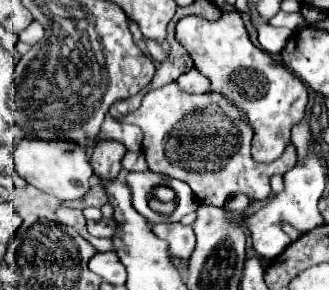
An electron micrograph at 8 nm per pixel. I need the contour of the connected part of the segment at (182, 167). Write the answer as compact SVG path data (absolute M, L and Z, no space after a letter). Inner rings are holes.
M175 81L149 91L143 97L141 107L121 121L141 127L143 155L151 171L185 181L201 203L215 207L223 207L227 197L235 193L245 193L257 201L267 199L271 195L271 175L283 175L297 161L297 149L289 143L277 161L255 163L251 157L253 129L247 117L243 117L243 111L215 91L203 95L183 93Z

